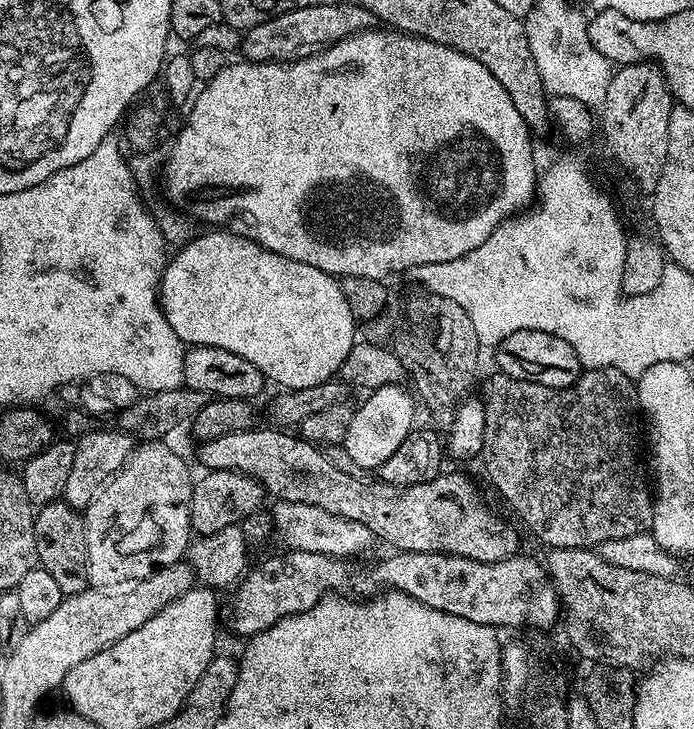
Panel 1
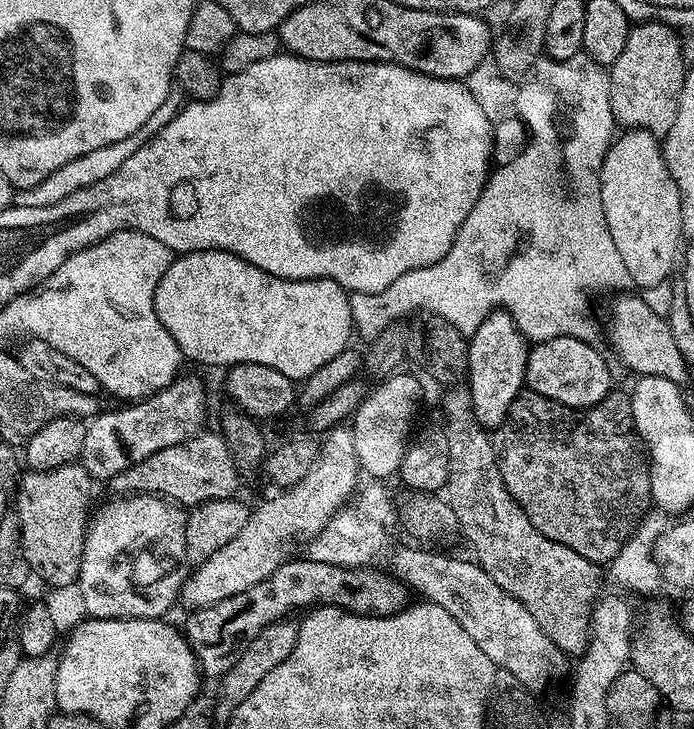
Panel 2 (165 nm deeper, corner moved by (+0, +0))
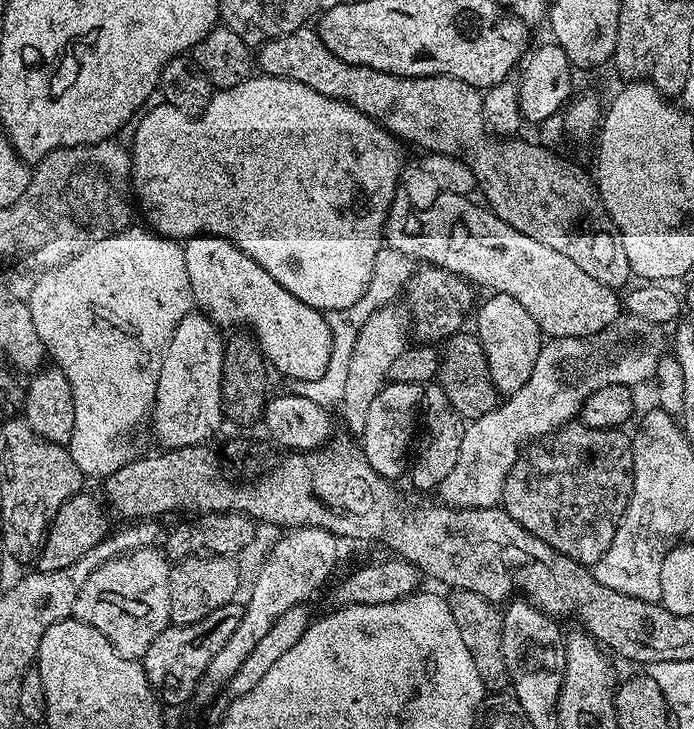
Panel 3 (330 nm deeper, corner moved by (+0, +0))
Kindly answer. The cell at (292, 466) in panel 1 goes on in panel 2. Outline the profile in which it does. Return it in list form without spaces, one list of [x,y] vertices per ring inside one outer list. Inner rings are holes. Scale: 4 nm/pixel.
[[[201,430],[178,446],[166,446],[166,450],[158,450],[150,454],[150,458],[142,458],[142,462],[132,464],[110,481],[110,487],[116,491],[113,493],[162,496],[188,510],[211,500],[235,497],[239,493],[236,491],[240,484],[242,485],[242,477],[236,469],[234,458],[224,437],[216,430]]]

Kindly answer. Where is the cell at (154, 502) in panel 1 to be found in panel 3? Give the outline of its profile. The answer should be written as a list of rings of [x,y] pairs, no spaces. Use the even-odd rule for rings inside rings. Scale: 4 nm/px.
[[[153,546],[128,552],[125,556],[119,556],[106,561],[76,592],[76,601],[72,616],[84,624],[94,626],[94,630],[101,632],[106,639],[118,650],[120,656],[131,660],[143,658],[150,642],[162,634],[164,628],[169,627],[172,615],[170,614],[170,574],[172,568],[167,556],[159,547]]]

